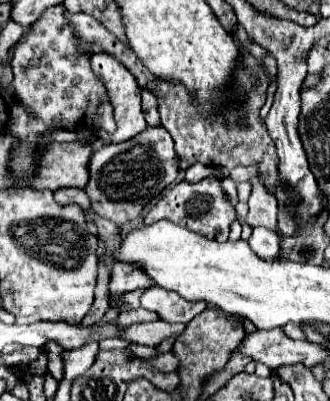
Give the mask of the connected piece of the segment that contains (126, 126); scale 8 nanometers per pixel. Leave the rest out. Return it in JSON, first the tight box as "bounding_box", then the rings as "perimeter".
{"bounding_box":[90,54,146,144],"perimeter":[[[94,54],[90,58],[92,62],[92,70],[96,74],[102,76],[104,80],[104,86],[108,90],[108,96],[110,96],[110,102],[112,102],[112,108],[114,108],[114,118],[116,118],[116,132],[114,134],[108,134],[108,132],[100,132],[98,138],[102,138],[106,144],[108,142],[126,142],[130,138],[134,138],[136,134],[140,134],[142,130],[146,130],[146,120],[144,120],[144,114],[142,114],[142,96],[140,96],[140,86],[134,78],[134,74],[130,74],[130,70],[126,70],[126,66],[122,66],[118,60],[110,58],[108,54]]]}

